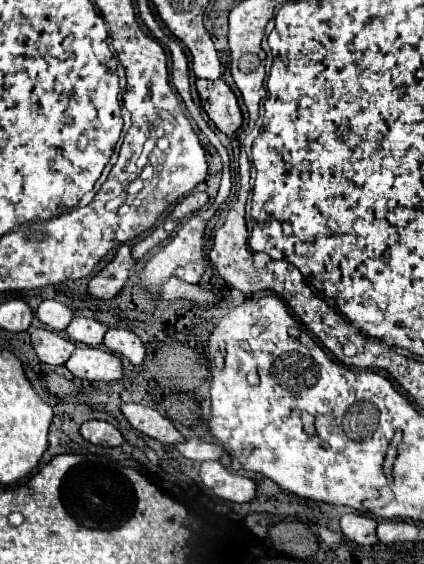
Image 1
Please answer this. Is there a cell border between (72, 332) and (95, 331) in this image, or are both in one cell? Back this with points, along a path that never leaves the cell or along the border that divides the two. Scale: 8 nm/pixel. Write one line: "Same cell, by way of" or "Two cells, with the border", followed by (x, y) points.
Same cell, by way of (94, 332)

